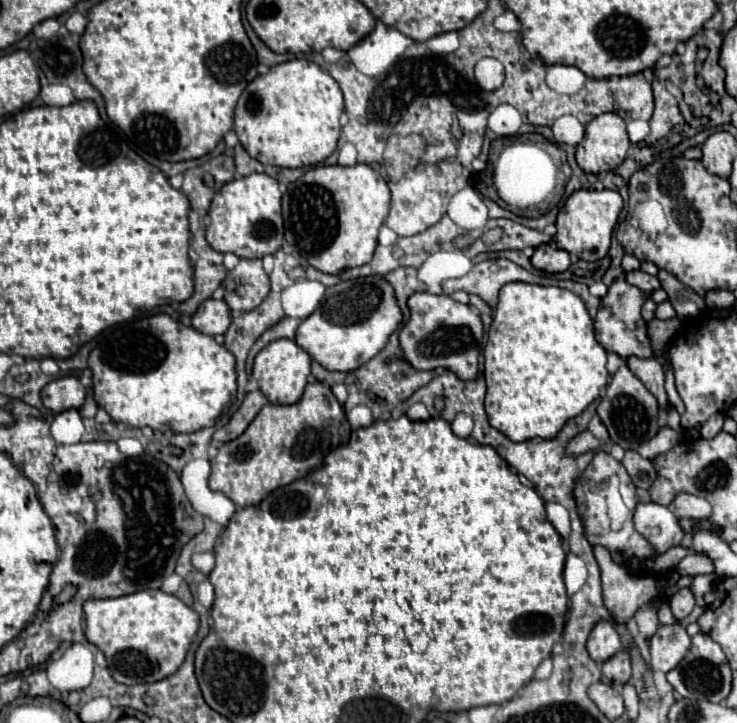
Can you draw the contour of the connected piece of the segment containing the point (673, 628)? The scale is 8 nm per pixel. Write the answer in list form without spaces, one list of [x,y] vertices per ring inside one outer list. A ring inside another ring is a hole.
[[[681,623],[673,625],[661,625],[657,633],[651,637],[651,669],[655,671],[671,671],[679,665],[679,661],[687,655],[691,647],[691,637],[687,635],[685,627]]]

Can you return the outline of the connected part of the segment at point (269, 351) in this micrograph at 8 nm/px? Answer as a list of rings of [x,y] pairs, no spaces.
[[[279,339],[259,351],[253,365],[253,377],[259,381],[263,395],[275,405],[297,403],[303,395],[307,379],[311,375],[311,357],[291,339]]]

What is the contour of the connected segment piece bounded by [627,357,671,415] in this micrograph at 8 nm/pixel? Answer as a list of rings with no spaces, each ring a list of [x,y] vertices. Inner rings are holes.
[[[629,357],[627,359],[629,369],[639,377],[639,381],[657,397],[661,415],[667,413],[667,407],[671,407],[667,393],[665,393],[665,373],[663,365],[657,359],[639,359],[639,357]]]

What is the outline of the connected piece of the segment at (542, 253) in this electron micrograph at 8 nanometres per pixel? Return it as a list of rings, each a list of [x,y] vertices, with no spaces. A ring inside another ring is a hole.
[[[553,243],[539,245],[533,253],[533,267],[547,271],[547,273],[563,273],[569,269],[569,253],[555,247]]]

